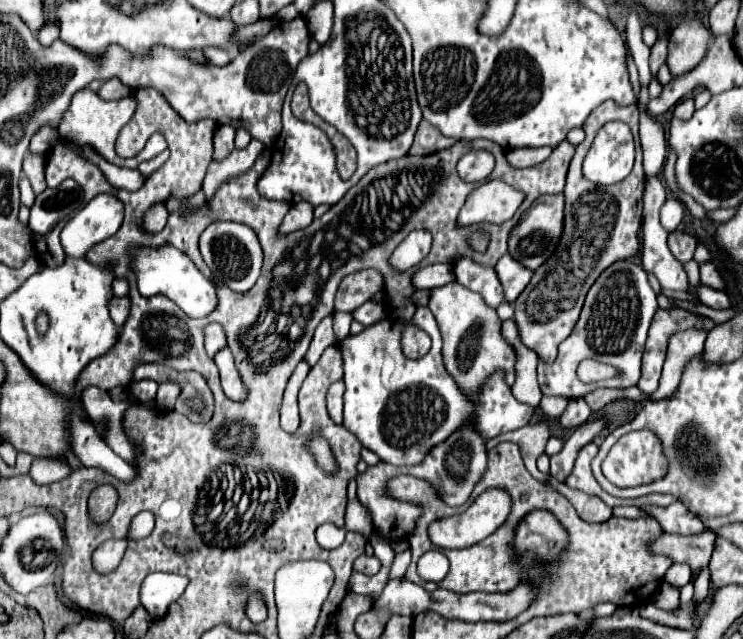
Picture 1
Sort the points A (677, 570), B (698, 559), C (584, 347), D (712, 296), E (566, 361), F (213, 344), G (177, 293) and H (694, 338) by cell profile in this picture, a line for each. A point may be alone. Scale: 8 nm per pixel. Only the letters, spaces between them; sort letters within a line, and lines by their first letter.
A
B
C E
D
F
G
H

